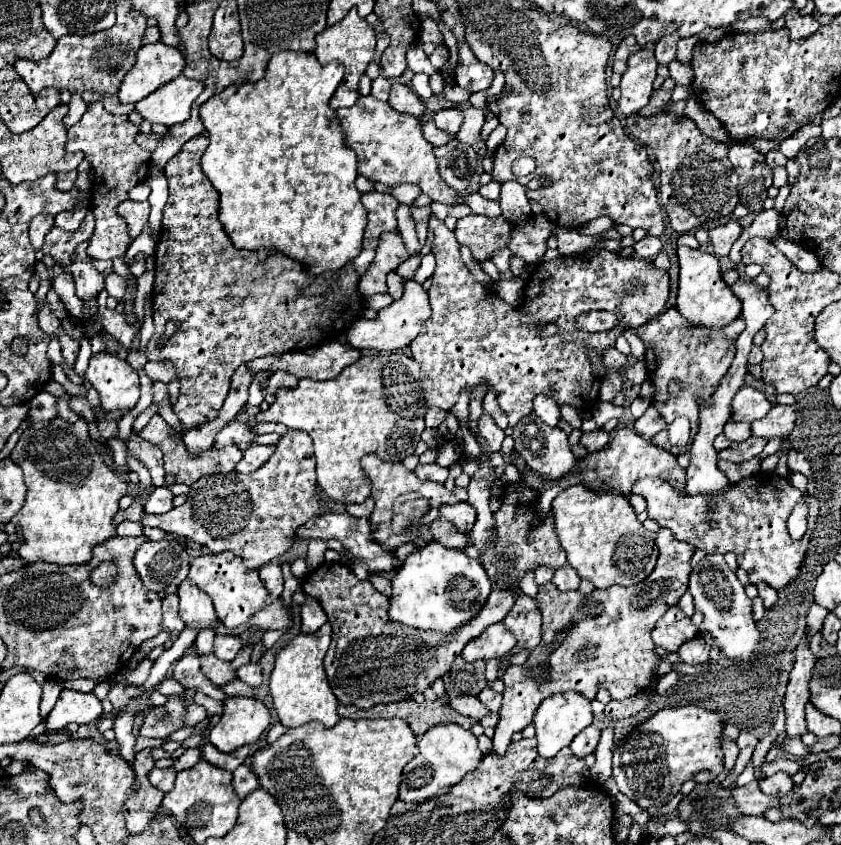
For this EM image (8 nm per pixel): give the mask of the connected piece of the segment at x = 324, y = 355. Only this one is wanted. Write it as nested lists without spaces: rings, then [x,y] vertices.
[[[325,343],[321,345],[313,355],[309,353],[299,353],[299,351],[289,351],[289,353],[273,353],[265,355],[259,359],[249,361],[249,369],[255,373],[261,371],[287,371],[293,373],[295,377],[303,379],[335,379],[345,367],[353,365],[363,353],[353,349],[347,343]]]

